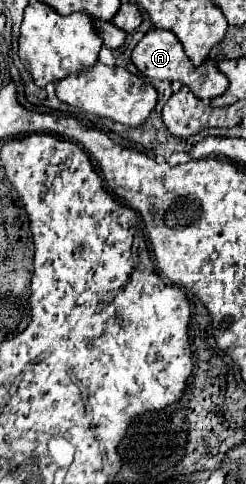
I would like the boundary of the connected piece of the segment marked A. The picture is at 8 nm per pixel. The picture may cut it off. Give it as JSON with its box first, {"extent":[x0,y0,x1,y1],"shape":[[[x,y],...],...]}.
{"extent":[132,29,228,101],"shape":[[[154,29],[148,31],[142,41],[134,47],[132,51],[132,63],[138,67],[138,71],[148,77],[148,79],[168,79],[168,81],[180,81],[182,85],[190,87],[190,91],[202,99],[202,101],[210,101],[218,95],[222,95],[228,89],[228,77],[224,77],[216,63],[212,59],[206,59],[206,63],[202,63],[200,67],[194,67],[190,63],[190,59],[186,57],[182,43],[176,39],[174,33],[166,31],[166,29]]]}

